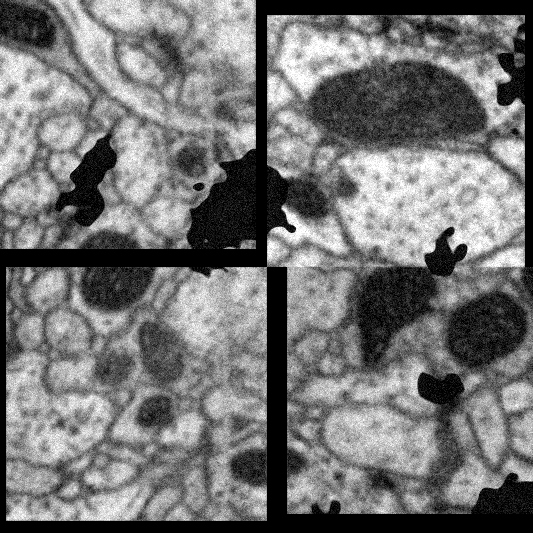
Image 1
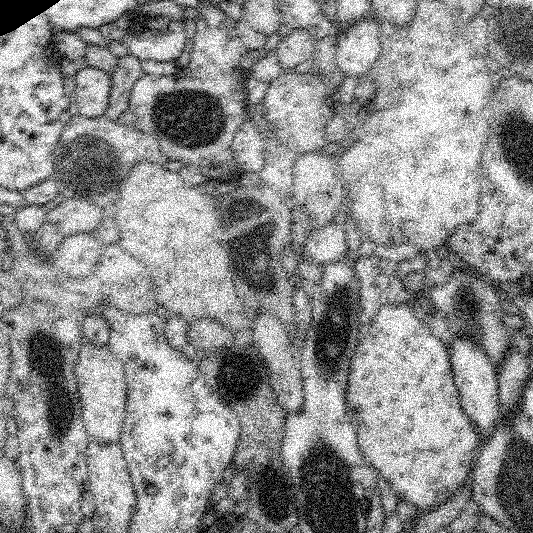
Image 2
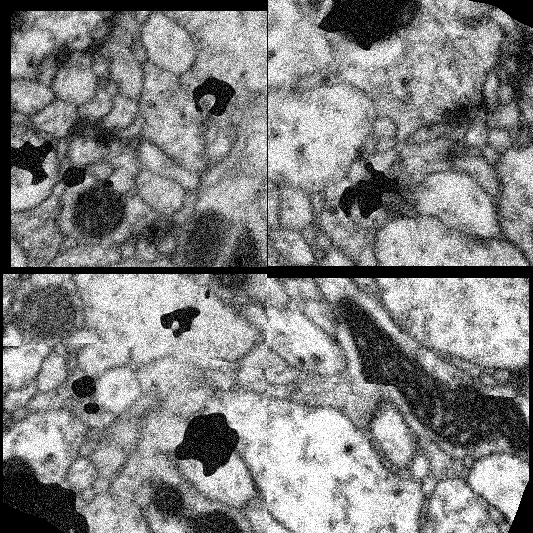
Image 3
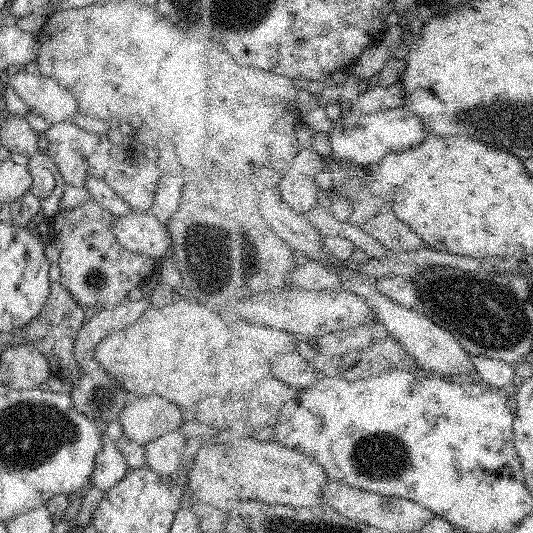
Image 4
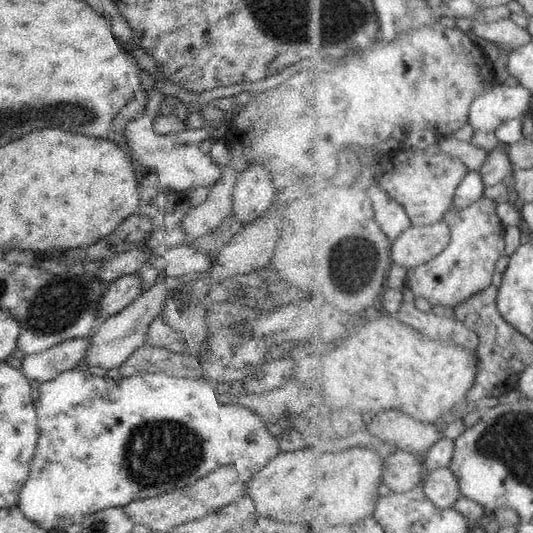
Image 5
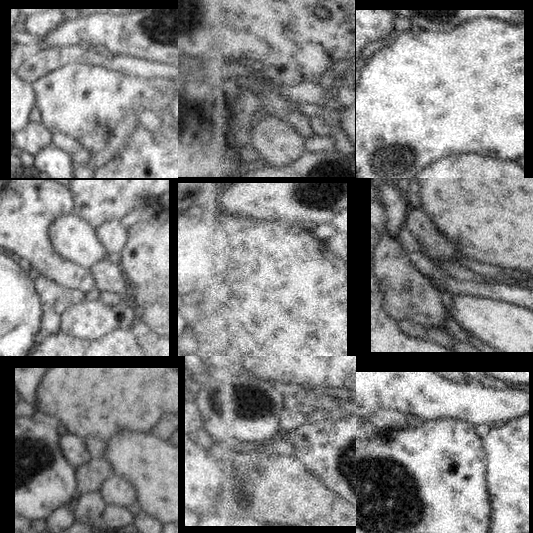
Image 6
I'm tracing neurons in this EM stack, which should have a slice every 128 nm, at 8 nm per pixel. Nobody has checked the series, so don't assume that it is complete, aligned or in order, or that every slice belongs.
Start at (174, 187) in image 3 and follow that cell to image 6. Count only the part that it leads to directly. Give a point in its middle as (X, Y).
(75, 240)

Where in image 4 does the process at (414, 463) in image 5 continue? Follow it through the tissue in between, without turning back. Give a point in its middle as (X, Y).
(163, 456)

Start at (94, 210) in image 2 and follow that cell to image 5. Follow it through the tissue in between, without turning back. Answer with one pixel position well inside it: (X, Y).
(414, 437)

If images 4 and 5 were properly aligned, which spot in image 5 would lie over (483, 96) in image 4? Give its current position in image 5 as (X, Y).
(30, 87)

